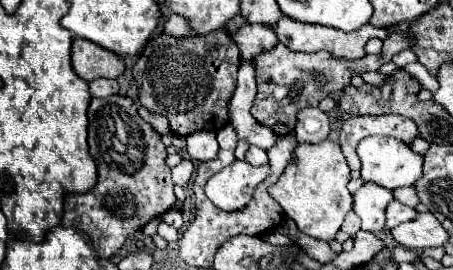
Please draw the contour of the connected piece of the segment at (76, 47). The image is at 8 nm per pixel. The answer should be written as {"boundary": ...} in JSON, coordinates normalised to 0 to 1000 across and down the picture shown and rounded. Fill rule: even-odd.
{"boundary":[[[170,133],[157,163],[157,237],[166,274],[188,304],[214,289],[258,289],[276,259],[276,237],[263,207],[249,193],[241,200],[232,178],[219,178],[196,148],[174,148]]]}

